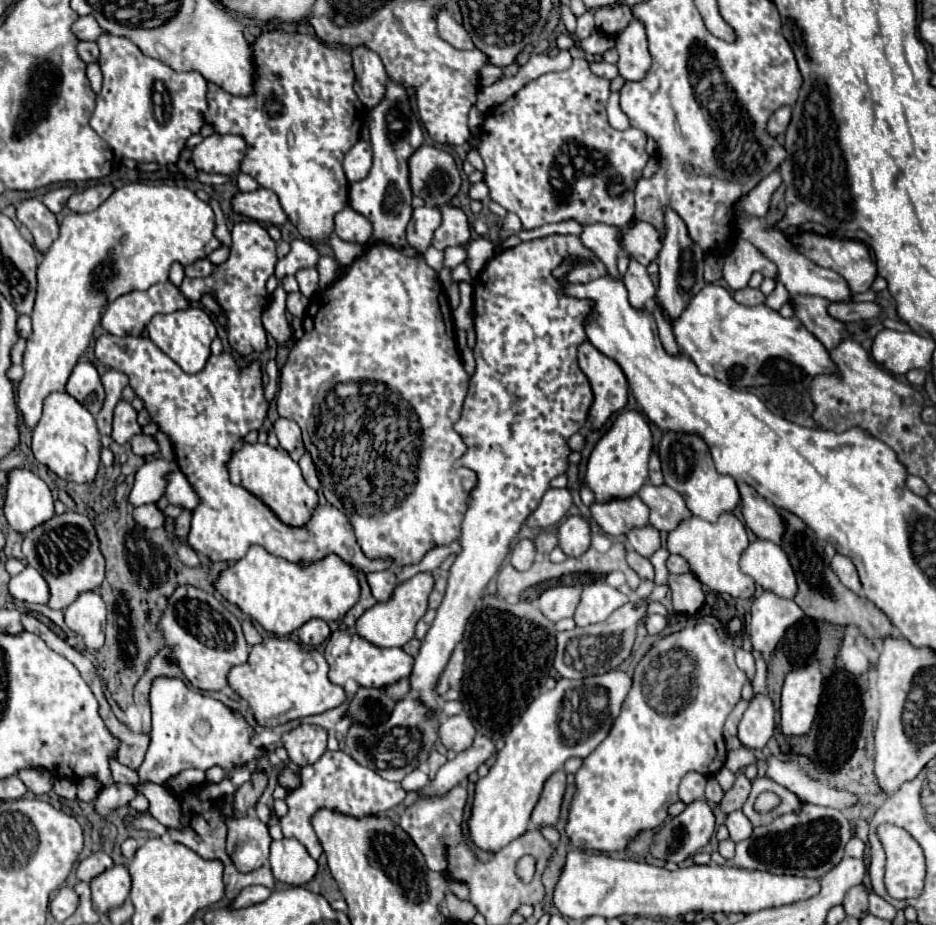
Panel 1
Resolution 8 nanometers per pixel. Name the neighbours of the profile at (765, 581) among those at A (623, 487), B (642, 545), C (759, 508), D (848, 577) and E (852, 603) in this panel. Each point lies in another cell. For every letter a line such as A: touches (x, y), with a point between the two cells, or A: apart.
A: apart
B: apart
C: touches (769, 540)
D: apart
E: touches (792, 569)

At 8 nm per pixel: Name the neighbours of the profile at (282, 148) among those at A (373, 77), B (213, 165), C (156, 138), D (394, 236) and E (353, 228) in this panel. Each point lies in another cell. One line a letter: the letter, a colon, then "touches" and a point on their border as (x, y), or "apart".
A: touches (354, 82)
B: touches (241, 138)
C: touches (206, 103)
D: touches (347, 193)
E: touches (335, 215)

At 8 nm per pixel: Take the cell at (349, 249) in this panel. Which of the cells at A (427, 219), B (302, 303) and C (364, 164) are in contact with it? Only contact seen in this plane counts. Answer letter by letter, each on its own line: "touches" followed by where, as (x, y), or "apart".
A: apart
B: apart
C: apart

